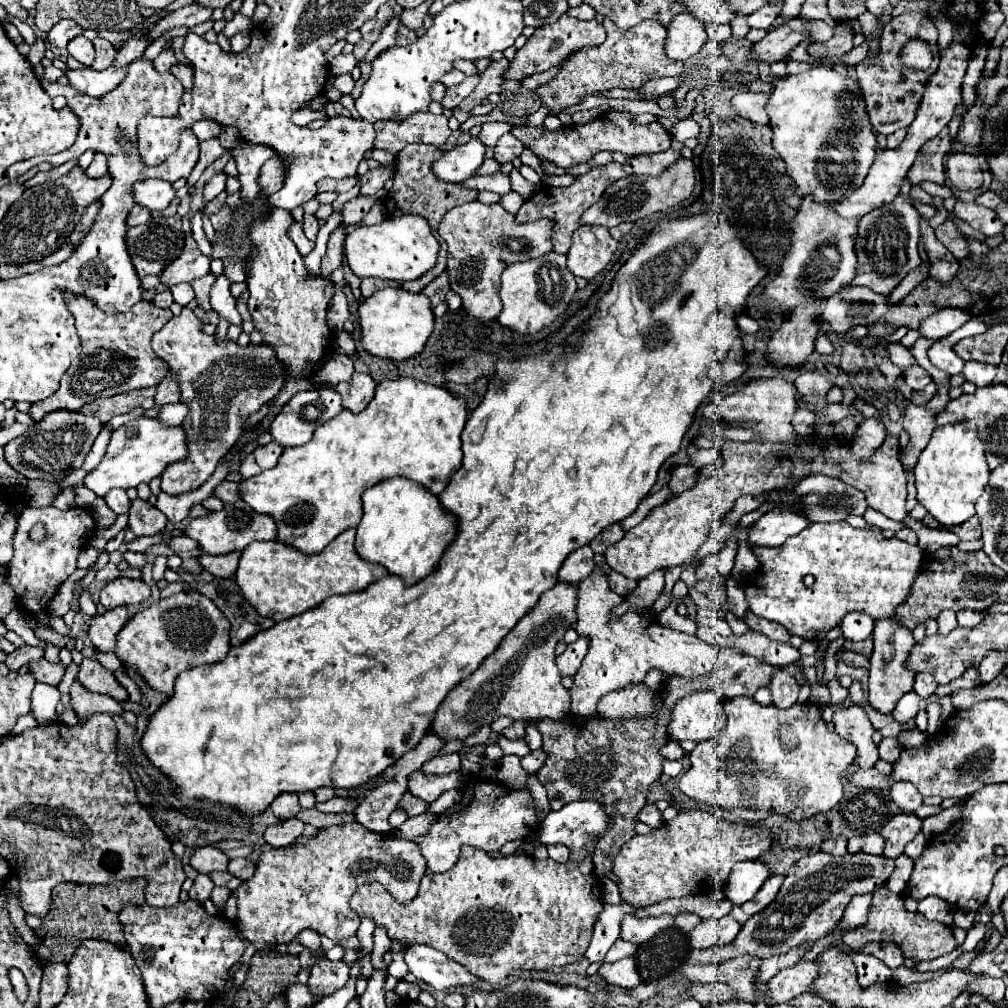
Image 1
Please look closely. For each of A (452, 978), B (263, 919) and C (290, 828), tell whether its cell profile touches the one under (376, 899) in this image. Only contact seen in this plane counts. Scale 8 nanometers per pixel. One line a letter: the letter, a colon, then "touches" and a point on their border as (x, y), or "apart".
A: touches (445, 956)
B: touches (388, 890)
C: apart

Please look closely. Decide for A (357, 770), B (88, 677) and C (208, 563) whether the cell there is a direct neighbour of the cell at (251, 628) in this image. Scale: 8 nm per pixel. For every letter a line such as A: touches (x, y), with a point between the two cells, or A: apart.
A: touches (252, 636)
B: apart
C: touches (212, 573)

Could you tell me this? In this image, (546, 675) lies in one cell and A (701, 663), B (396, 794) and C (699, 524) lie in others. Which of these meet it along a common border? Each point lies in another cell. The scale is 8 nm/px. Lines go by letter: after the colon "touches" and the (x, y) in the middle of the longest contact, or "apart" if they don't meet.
A: touches (576, 605)
B: touches (438, 734)
C: apart

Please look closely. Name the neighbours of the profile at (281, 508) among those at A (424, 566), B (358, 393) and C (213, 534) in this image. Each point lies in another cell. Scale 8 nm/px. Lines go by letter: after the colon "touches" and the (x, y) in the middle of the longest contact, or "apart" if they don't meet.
A: touches (386, 480)
B: touches (366, 406)
C: touches (263, 513)

